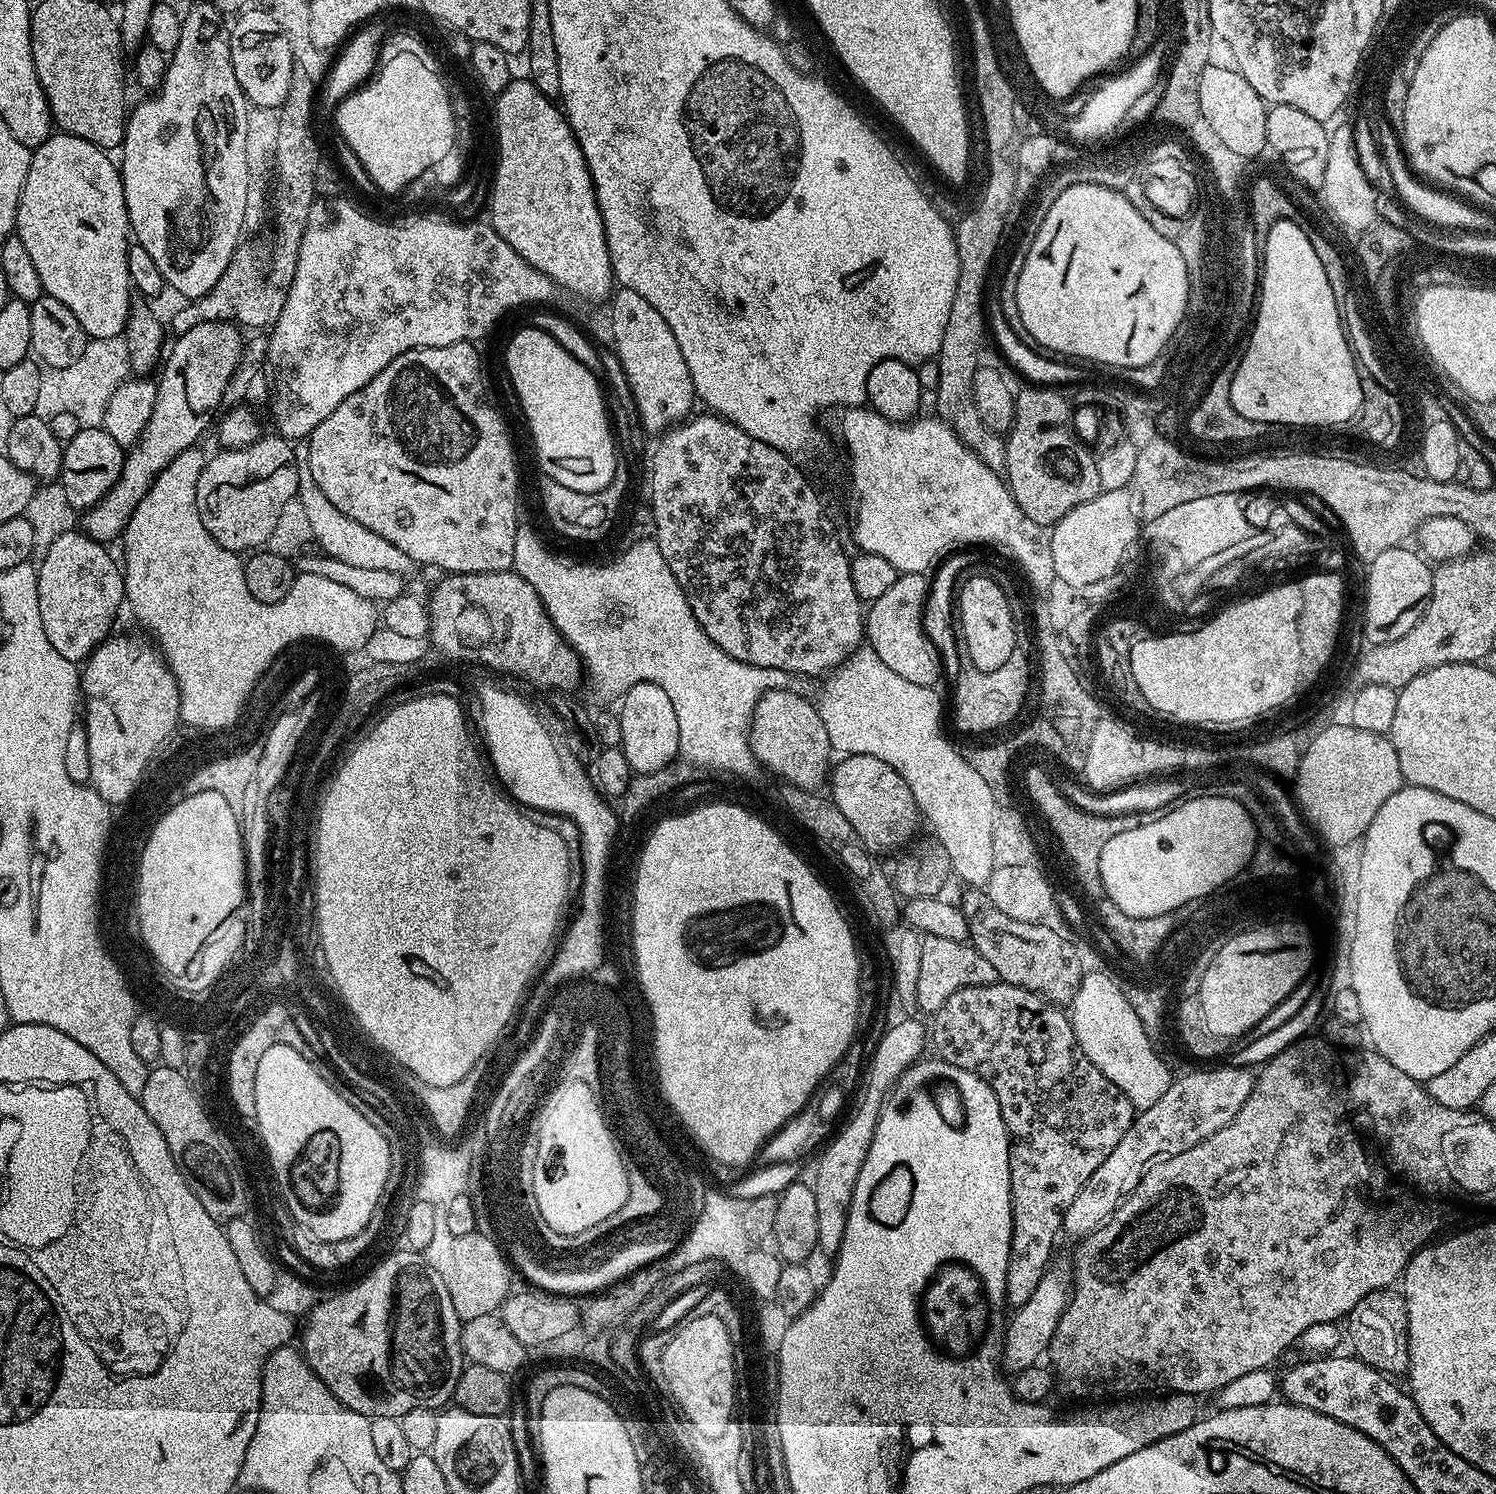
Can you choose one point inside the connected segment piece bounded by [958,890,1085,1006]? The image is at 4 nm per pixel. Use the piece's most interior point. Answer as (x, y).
(1031, 956)

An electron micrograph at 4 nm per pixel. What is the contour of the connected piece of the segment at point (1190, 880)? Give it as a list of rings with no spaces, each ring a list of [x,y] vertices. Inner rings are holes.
[[[1228,796],[1185,799],[1150,822],[1122,830],[1122,834],[1114,834],[1114,838],[1102,846],[1100,855],[1100,886],[1105,897],[1130,918],[1154,918],[1175,913],[1175,908],[1180,908],[1191,900],[1200,900],[1208,895],[1211,897],[1225,883],[1234,879],[1247,867],[1256,851],[1258,829],[1247,807],[1239,799]]]

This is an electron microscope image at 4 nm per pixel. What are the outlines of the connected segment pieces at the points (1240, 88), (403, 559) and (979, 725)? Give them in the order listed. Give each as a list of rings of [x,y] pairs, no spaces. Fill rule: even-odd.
[[[1209,63],[1206,70],[1202,70],[1202,78],[1198,82],[1198,98],[1200,99],[1200,115],[1203,123],[1214,130],[1222,142],[1230,148],[1237,148],[1238,154],[1254,154],[1259,157],[1265,151],[1266,118],[1269,105],[1246,82],[1246,78],[1236,69],[1219,69],[1217,65]]]
[[[306,462],[298,463],[296,496],[302,500],[307,511],[315,547],[324,555],[341,559],[347,565],[358,566],[361,569],[390,570],[403,578],[414,568],[414,561],[402,554],[402,550],[398,550],[394,542],[386,542],[382,534],[374,534],[374,530],[366,530],[362,522],[354,522],[354,518],[342,514],[342,510],[338,510],[338,506],[334,506],[334,502],[330,502],[330,498],[326,498],[322,490],[318,490],[318,482],[314,482],[314,474],[310,474],[310,466]]]
[[[1017,655],[1016,676],[1004,676],[1003,671],[980,672],[978,666],[970,662],[956,672],[956,685],[952,688],[952,720],[960,732],[992,732],[1003,724],[1008,724],[1020,712],[1024,695],[1028,692],[1028,660]]]

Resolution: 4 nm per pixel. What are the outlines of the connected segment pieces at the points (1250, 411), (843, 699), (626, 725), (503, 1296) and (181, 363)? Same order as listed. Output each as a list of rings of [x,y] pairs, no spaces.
[[[1292,218],[1275,220],[1270,226],[1270,230],[1263,237],[1262,255],[1262,275],[1259,282],[1258,307],[1254,312],[1254,323],[1256,329],[1256,340],[1252,340],[1252,348],[1246,350],[1241,364],[1234,374],[1232,385],[1230,386],[1230,402],[1242,418],[1250,418],[1258,422],[1272,422],[1273,424],[1286,424],[1295,421],[1304,424],[1307,421],[1315,424],[1324,422],[1340,422],[1345,425],[1351,418],[1360,411],[1360,401],[1362,392],[1356,392],[1356,383],[1360,381],[1361,372],[1352,372],[1352,360],[1348,360],[1348,348],[1344,348],[1344,340],[1340,340],[1340,324],[1336,324],[1336,308],[1332,308],[1332,292],[1328,292],[1328,280],[1324,280],[1324,272],[1320,272],[1320,263],[1325,257],[1315,253],[1310,237],[1303,224]]]
[[[861,646],[851,652],[837,668],[823,677],[824,685],[820,688],[818,707],[822,726],[826,726],[826,734],[830,737],[833,753],[850,756],[873,756],[882,758],[886,766],[894,766],[898,774],[910,786],[910,794],[914,794],[919,815],[928,819],[932,827],[931,835],[936,837],[950,854],[952,871],[955,879],[968,886],[980,886],[988,876],[991,867],[991,827],[992,796],[985,779],[966,762],[959,747],[955,748],[944,737],[940,729],[940,696],[936,688],[917,686],[914,682],[906,682],[874,654],[874,650]]]
[[[650,682],[633,684],[622,697],[618,715],[622,722],[622,742],[619,747],[623,750],[633,773],[662,770],[662,766],[680,756],[678,717],[675,716],[674,706],[670,703],[666,690],[662,690],[662,686],[654,686]]]
[[[440,1226],[422,1255],[429,1266],[438,1270],[438,1278],[446,1282],[450,1302],[454,1302],[454,1310],[461,1321],[493,1315],[510,1295],[513,1287],[512,1276],[508,1273],[510,1264],[501,1245],[491,1236],[484,1236],[479,1231],[450,1234],[450,1230]]]
[[[211,320],[194,326],[194,330],[186,330],[186,334],[176,336],[173,344],[171,341],[159,369],[160,380],[156,384],[156,401],[150,422],[146,422],[141,430],[139,440],[127,449],[124,469],[118,482],[94,507],[83,513],[82,531],[85,536],[101,542],[109,542],[115,536],[117,539],[158,473],[166,470],[166,466],[170,466],[170,462],[180,452],[193,447],[197,443],[196,439],[207,430],[212,415],[221,411],[222,394],[243,354],[246,340],[244,336],[240,337],[239,331],[241,329],[235,323]]]

